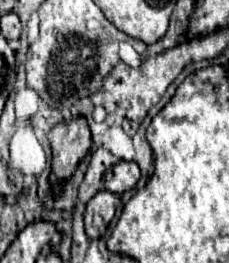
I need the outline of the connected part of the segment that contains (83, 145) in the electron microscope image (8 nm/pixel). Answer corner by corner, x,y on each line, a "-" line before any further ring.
76,116
70,122
56,124
48,134
52,146
52,182
58,184
72,176
78,162
88,154
92,146
92,134
84,116

